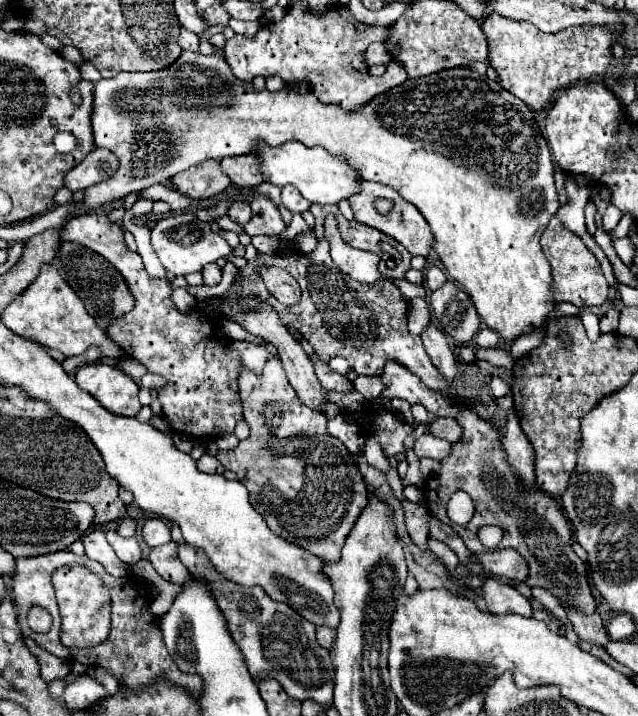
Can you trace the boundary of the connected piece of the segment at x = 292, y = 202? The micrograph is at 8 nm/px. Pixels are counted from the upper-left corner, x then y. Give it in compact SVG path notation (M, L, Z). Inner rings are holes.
M285 186L281 198L283 198L283 206L287 210L291 210L291 212L299 212L301 214L301 212L309 210L309 206L311 206L311 202L305 200L297 190L293 190L293 186Z

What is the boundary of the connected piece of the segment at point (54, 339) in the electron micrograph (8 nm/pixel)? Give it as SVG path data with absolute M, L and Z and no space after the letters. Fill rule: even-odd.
M45 264L37 276L37 280L23 292L19 298L5 308L5 314L1 314L1 320L9 330L15 334L33 340L41 346L55 348L63 352L65 356L77 356L85 354L91 346L97 346L101 356L107 358L119 358L121 348L107 338L107 334L97 326L97 322L87 314L83 302L73 294L69 284L61 278L61 274L55 270L53 264Z

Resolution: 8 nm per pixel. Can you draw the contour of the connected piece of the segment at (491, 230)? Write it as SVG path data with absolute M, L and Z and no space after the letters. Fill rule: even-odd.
M215 50L215 56L203 56L203 54L195 54L195 52L183 52L181 58L169 66L169 70L157 70L157 72L121 72L111 80L99 80L95 82L93 88L93 112L91 112L91 126L93 126L93 142L95 148L107 148L111 150L117 158L119 158L119 170L117 174L113 174L111 178L89 186L85 190L85 196L81 200L81 208L77 208L75 212L71 212L67 216L67 222L75 216L87 214L91 210L101 208L103 204L109 204L113 200L125 198L131 192L139 192L143 188L149 188L157 182L165 184L167 178L173 178L175 174L187 170L189 166L201 164L205 160L223 160L227 156L241 156L241 154L253 154L257 150L259 142L265 142L267 146L281 146L285 142L297 140L305 146L323 146L325 150L329 150L331 154L345 154L359 170L361 176L365 180L373 180L379 184L387 184L393 190L397 190L401 194L401 198L405 198L407 202L411 202L421 214L423 218L429 222L431 232L435 236L435 250L447 270L447 274L451 276L451 280L459 282L465 292L471 296L479 316L483 318L483 322L487 324L487 328L495 330L497 334L501 334L501 340L511 344L513 340L517 340L523 334L531 334L535 330L543 330L547 332L547 318L555 312L555 300L553 300L553 278L551 278L551 266L541 250L539 238L543 234L543 230L549 224L549 218L559 210L559 200L557 200L557 190L555 190L555 182L553 182L553 160L551 160L551 152L547 148L547 142L535 122L533 112L513 94L509 94L501 84L489 80L487 76L477 74L475 70L441 70L441 74L429 74L425 78L413 78L407 80L405 84L399 84L391 90L387 90L385 94L377 94L371 102L367 102L365 106L357 108L357 110L343 110L335 104L323 104L315 94L297 94L293 92L293 88L285 86L279 92L269 92L269 90L253 90L251 84L243 84L239 78L233 76L229 64L225 62L225 58L221 56L221 50Z

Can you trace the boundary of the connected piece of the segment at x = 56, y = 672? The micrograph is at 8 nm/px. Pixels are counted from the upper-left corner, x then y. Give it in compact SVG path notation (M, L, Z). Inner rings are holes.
M25 638L27 648L31 650L31 654L37 658L39 666L41 666L41 678L45 682L53 682L53 680L61 680L71 672L71 662L57 658L53 654L49 654L47 650L43 650L41 646L37 646L31 638Z

